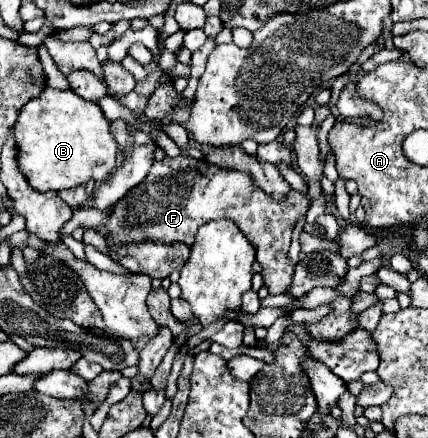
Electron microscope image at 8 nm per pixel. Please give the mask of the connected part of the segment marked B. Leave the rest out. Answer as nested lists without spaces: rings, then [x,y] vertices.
[[[50,86],[38,98],[32,98],[28,104],[22,106],[18,122],[16,122],[16,142],[20,146],[18,164],[24,176],[28,178],[30,186],[38,192],[58,192],[68,188],[86,186],[88,180],[104,182],[108,180],[110,172],[116,168],[118,162],[118,144],[110,130],[112,120],[108,120],[102,108],[96,102],[86,102],[84,98],[76,96],[72,90],[54,90]]]

